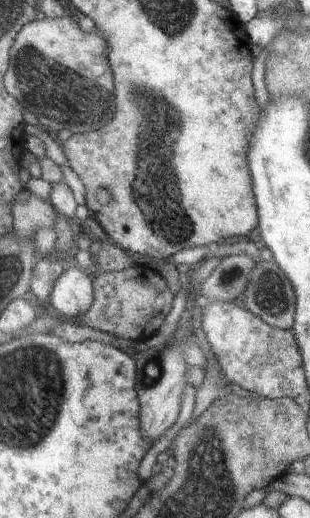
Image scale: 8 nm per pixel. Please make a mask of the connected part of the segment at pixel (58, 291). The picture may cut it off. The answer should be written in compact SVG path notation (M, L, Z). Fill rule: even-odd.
M71 265L56 278L46 305L71 321L86 313L93 299L92 276Z

